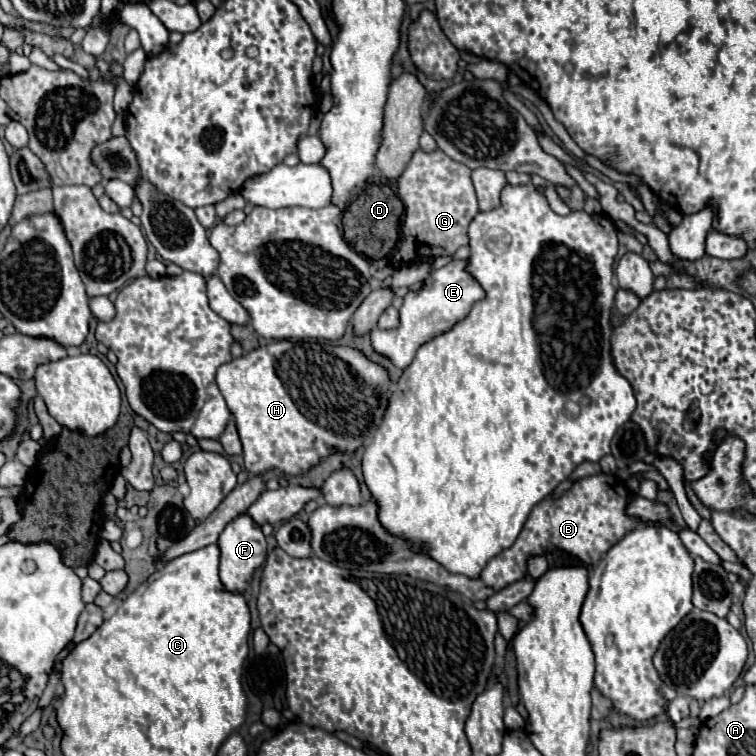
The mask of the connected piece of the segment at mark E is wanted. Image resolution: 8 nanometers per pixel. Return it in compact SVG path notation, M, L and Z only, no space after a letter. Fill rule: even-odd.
M452 259L448 265L436 269L422 283L420 291L410 291L400 307L400 325L390 331L372 329L372 347L386 355L396 367L406 369L426 341L432 341L436 335L446 333L446 329L452 329L458 321L462 321L462 317L470 313L472 305L486 297L486 291L478 285L478 281L474 281L474 277L470 277L466 265L466 259Z

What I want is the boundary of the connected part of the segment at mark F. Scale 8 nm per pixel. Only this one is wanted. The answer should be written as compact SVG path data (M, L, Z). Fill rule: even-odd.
M240 515L234 521L226 525L226 529L218 537L218 547L222 551L220 555L220 581L226 591L230 593L246 593L250 587L250 579L254 577L254 571L266 561L266 539L262 531L254 525L254 521L248 515Z

